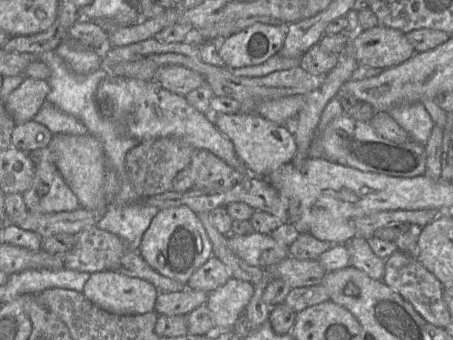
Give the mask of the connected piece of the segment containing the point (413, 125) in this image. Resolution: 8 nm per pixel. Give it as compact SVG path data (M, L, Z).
M422 102L395 106L388 113L409 134L411 140L424 144L431 136L434 123Z

